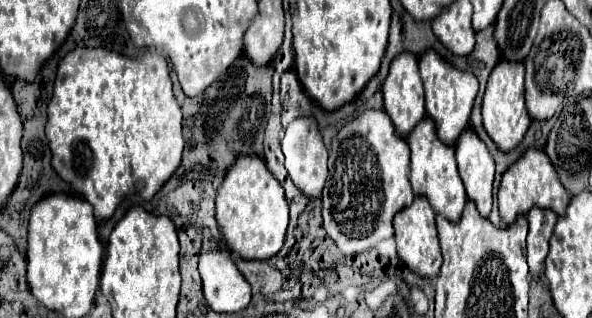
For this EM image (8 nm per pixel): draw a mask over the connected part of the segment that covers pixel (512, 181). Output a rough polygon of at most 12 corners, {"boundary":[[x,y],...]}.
{"boundary":[[527,149],[499,185],[505,225],[531,207],[565,215],[571,195],[541,149]]}

